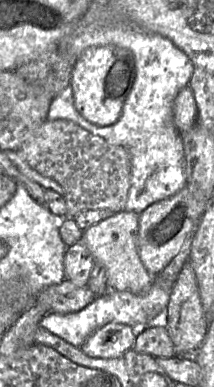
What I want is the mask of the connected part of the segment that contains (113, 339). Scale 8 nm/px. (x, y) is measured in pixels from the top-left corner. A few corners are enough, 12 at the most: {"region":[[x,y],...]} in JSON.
{"region":[[111,321],[80,349],[89,357],[119,357],[132,349],[137,330]]}

